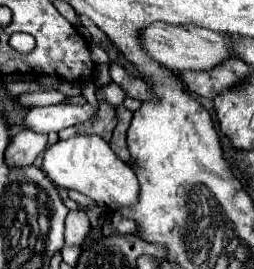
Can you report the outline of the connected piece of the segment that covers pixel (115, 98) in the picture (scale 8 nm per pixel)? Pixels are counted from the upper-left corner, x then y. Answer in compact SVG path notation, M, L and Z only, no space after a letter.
M111 82L109 86L101 88L101 90L97 92L97 96L99 96L99 98L103 98L103 96L105 96L105 100L107 100L109 104L123 104L123 100L125 100L125 96L127 96L127 92L125 92L121 86L117 86L115 82Z

